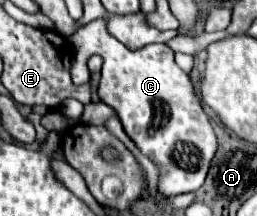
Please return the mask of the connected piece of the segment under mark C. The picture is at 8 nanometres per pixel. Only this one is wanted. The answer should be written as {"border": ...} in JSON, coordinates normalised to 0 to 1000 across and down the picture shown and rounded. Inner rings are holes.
{"border":[[[397,88],[327,116],[272,162],[265,190],[288,236],[366,236],[397,255],[405,301],[381,449],[451,514],[490,625],[545,708],[630,773],[615,894],[630,912],[677,912],[778,875],[848,662],[778,458],[755,440],[739,356],[677,282],[677,236],[630,199],[506,236],[420,153]]]}

